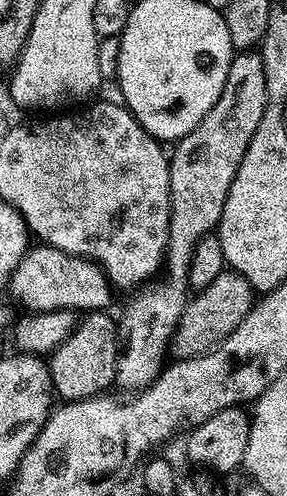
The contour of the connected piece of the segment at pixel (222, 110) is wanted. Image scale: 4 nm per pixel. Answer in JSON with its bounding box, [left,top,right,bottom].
[115,53,265,392]

